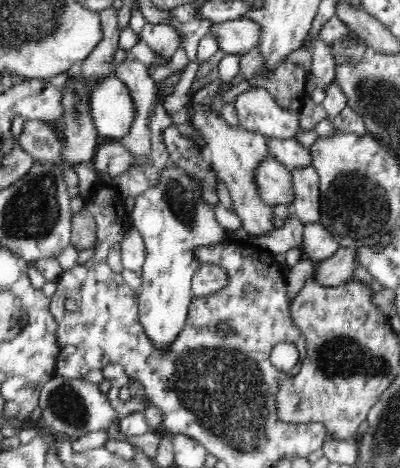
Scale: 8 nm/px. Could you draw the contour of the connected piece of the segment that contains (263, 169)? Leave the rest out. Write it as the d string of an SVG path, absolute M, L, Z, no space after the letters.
M275 158L266 159L257 169L256 185L262 201L270 207L290 206L295 200L291 171Z

